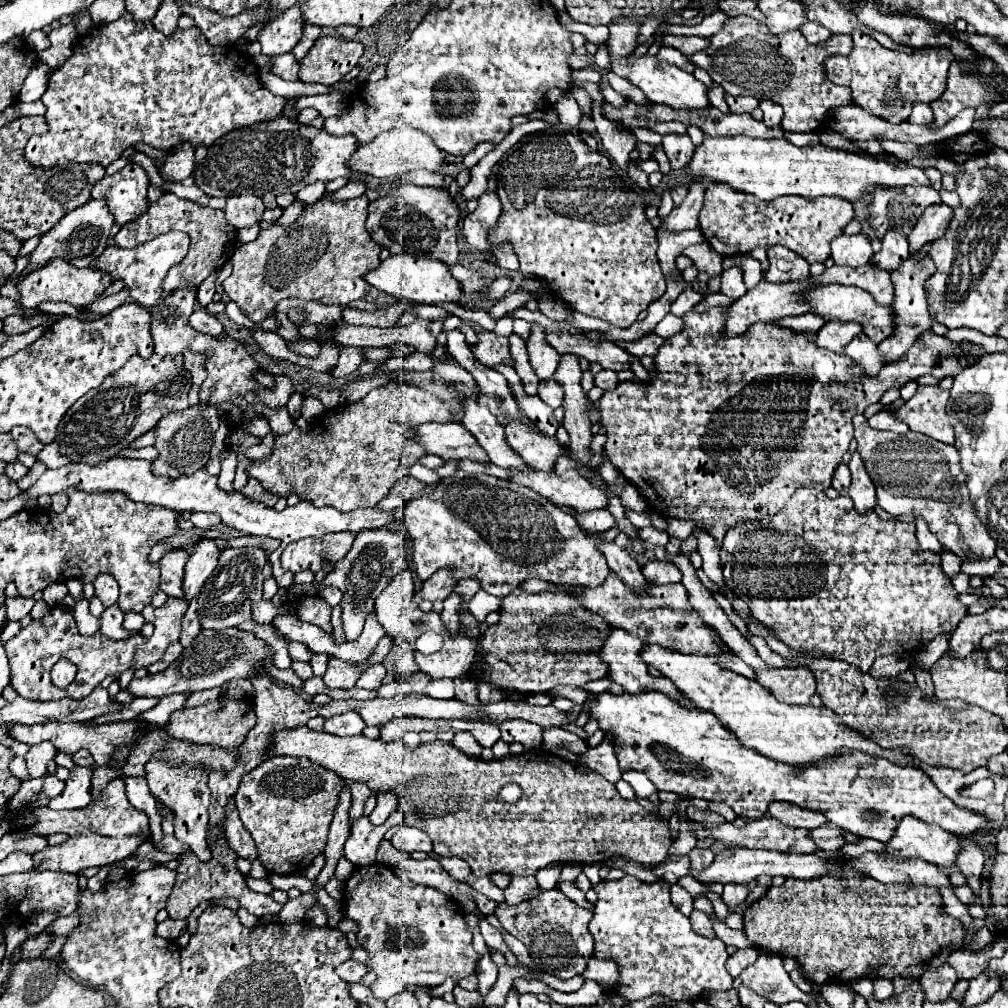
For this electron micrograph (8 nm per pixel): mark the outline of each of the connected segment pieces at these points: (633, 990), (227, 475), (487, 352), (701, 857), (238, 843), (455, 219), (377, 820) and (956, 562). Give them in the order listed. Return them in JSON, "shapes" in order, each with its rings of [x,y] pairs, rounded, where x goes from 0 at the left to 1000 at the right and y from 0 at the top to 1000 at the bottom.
{"shapes":[[[[620,869],[616,873],[598,873],[592,879],[588,879],[592,885],[592,897],[590,897],[590,909],[584,915],[584,923],[590,931],[588,948],[594,952],[608,952],[614,960],[614,970],[606,980],[598,980],[598,984],[606,984],[616,988],[622,994],[646,988],[646,986],[658,986],[666,992],[674,994],[691,994],[697,990],[695,986],[701,984],[719,984],[727,980],[727,968],[719,962],[719,954],[723,950],[717,933],[713,931],[697,931],[686,923],[684,911],[678,909],[664,893],[664,877],[654,871],[646,877],[636,875],[630,869]]],[[[227,444],[227,452],[219,458],[219,470],[217,470],[217,484],[221,484],[223,488],[231,488],[233,462],[235,462],[235,454],[233,448]]],[[[473,323],[473,333],[475,341],[469,343],[471,355],[481,361],[481,363],[491,363],[491,361],[503,361],[507,363],[507,351],[505,351],[505,339],[499,333],[493,333],[477,323]]],[[[688,841],[684,845],[684,851],[686,851],[686,867],[691,867],[691,865],[699,863],[701,859],[705,859],[709,845],[705,841]]],[[[229,796],[225,800],[225,813],[223,813],[223,829],[227,833],[227,839],[237,847],[237,851],[243,853],[253,853],[255,851],[255,841],[253,835],[249,835],[247,825],[243,823],[243,819],[239,817],[237,810],[235,810],[235,802]]],[[[398,181],[382,194],[366,200],[364,208],[366,232],[374,242],[386,246],[388,252],[404,250],[410,254],[428,254],[441,262],[453,260],[453,222],[457,218],[457,210],[453,202],[445,198],[445,190],[438,187],[420,187],[408,181]]],[[[384,786],[384,788],[376,788],[376,790],[374,790],[374,800],[372,800],[370,808],[366,810],[368,817],[378,819],[378,817],[386,812],[386,808],[388,808],[390,804],[394,804],[394,790],[388,788],[388,786]]],[[[934,544],[934,563],[939,567],[939,571],[947,571],[953,565],[953,556],[945,548],[939,548]]]]}

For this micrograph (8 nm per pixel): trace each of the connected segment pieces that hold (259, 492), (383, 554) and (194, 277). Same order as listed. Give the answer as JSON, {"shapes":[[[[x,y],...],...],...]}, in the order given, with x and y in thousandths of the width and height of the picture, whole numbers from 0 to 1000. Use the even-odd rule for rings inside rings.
{"shapes":[[[[247,474],[247,478],[243,480],[243,484],[239,486],[239,490],[241,492],[245,492],[247,496],[253,496],[253,498],[259,498],[261,502],[265,502],[265,504],[271,504],[273,500],[275,500],[275,492],[269,492],[269,488],[265,488],[265,486],[261,486],[261,482],[257,480],[257,478],[253,478],[251,474]]],[[[360,526],[352,532],[352,538],[346,546],[346,550],[332,560],[332,565],[322,571],[316,584],[321,584],[321,579],[336,583],[340,587],[340,627],[344,635],[354,635],[360,627],[360,619],[366,607],[370,607],[370,595],[376,591],[376,587],[392,573],[398,565],[402,565],[404,554],[402,554],[402,528],[392,526]]],[[[162,192],[156,200],[148,202],[148,208],[142,210],[142,214],[126,220],[116,232],[114,232],[114,242],[118,246],[134,246],[138,242],[148,240],[150,236],[156,236],[162,230],[168,228],[180,228],[184,232],[188,232],[189,236],[189,244],[188,250],[184,254],[184,258],[180,262],[176,262],[174,266],[170,266],[170,270],[166,272],[164,280],[162,280],[162,288],[170,290],[182,284],[195,284],[199,282],[209,270],[215,270],[227,256],[229,250],[233,248],[233,228],[225,222],[221,208],[213,208],[207,204],[197,204],[195,200],[178,196],[174,192]]]]}

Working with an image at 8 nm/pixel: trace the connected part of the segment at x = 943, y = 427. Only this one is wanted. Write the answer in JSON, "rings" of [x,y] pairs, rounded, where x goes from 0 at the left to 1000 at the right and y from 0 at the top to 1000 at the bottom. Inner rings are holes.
{"rings":[[[912,383],[908,393],[898,403],[894,403],[894,405],[882,403],[882,409],[886,409],[892,417],[902,421],[902,425],[908,427],[908,429],[914,429],[914,431],[928,435],[932,438],[938,438],[938,440],[947,440],[947,431],[945,431],[945,425],[941,421],[941,413],[939,413],[939,407],[938,407],[939,397],[941,397],[939,387],[934,387],[932,383]]]}

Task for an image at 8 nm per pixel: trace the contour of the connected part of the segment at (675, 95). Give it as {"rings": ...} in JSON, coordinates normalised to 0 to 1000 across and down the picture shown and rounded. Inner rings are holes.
{"rings":[[[634,56],[634,58],[614,58],[614,60],[608,60],[606,62],[606,69],[620,77],[622,81],[626,81],[628,85],[632,85],[646,101],[652,101],[652,103],[664,103],[666,107],[670,109],[686,109],[686,107],[691,107],[691,109],[697,109],[703,105],[703,97],[701,97],[701,91],[699,91],[699,85],[688,75],[688,73],[682,73],[678,69],[674,69],[672,65],[664,63],[664,62],[658,62],[658,60],[652,60],[648,56]]]}

